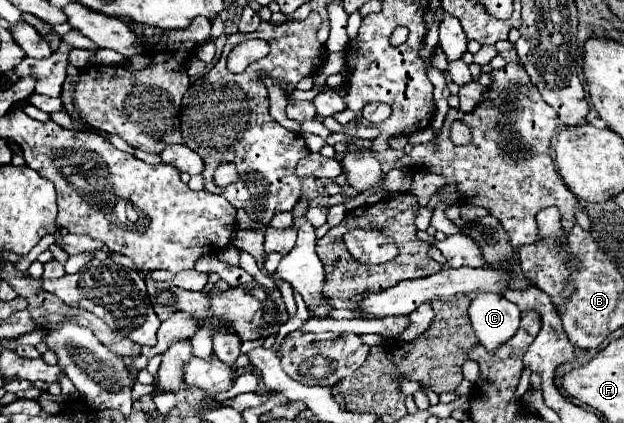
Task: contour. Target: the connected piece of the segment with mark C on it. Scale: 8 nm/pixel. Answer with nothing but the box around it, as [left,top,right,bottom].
[468,294,520,352]

